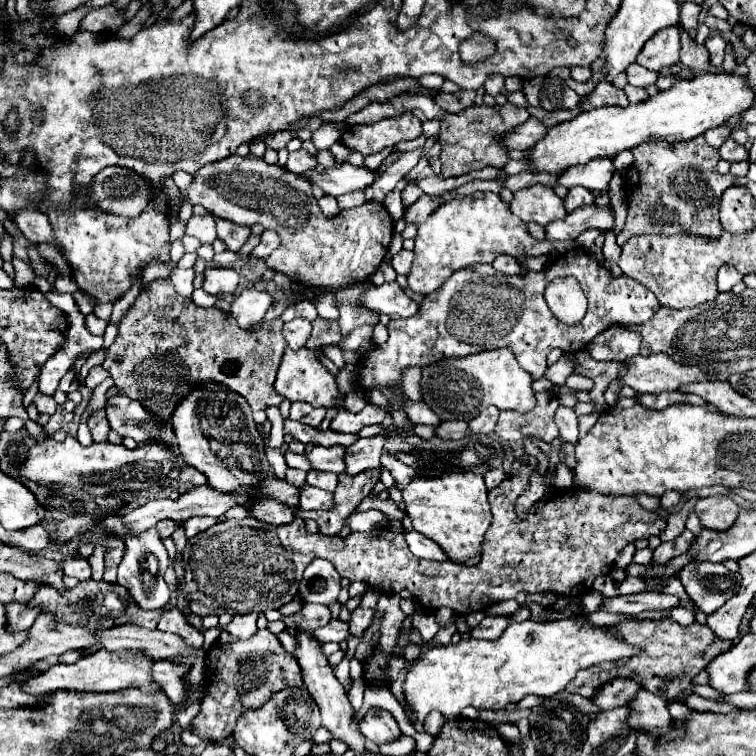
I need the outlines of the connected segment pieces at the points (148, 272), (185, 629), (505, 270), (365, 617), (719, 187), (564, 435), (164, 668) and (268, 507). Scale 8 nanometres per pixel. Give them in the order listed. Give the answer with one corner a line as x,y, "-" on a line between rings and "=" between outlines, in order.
153,261
145,269
142,275
142,288
146,288
149,283
157,278
166,278
170,271
166,264
=
172,608
170,612
166,612
160,622
158,622
158,630
164,630
164,632
174,632
174,634
180,634
182,638
186,638
186,642
192,642
192,646
202,646
204,644
204,634
194,628
186,614
180,612
178,608
=
502,254
502,256
496,258
494,268
496,268
500,274
520,274
520,272
522,272
518,260
512,258
512,256
506,256
506,254
=
356,608
352,612
352,618
350,618
350,632
356,636
356,638
362,638
364,630
370,626
370,620
374,616
374,610
372,608
=
704,136
674,144
644,142
644,146
636,146
632,152
634,164
626,170
628,220
622,232
616,236
618,246
624,246
624,242
636,234
676,234
680,228
686,228
690,234
712,238
722,234
722,224
718,218
720,196
734,184
748,184
748,178
720,174
716,170
718,154
716,150
708,148
=
558,406
554,420
560,428
560,438
564,442
576,444
578,442
578,416
574,414
574,410
566,408
566,406
=
156,660
152,664
152,678
164,686
168,698
172,698
172,702
184,702
184,678
188,674
192,666
184,666
182,664
174,664
174,662
160,662
=
268,498
256,500
256,504
250,506
250,512
254,518
270,524
286,524
294,520
294,508
288,508
280,502
272,502

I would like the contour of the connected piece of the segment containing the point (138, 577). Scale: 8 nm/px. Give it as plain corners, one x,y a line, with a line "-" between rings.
146,530
140,536
128,536
124,538
126,552
118,566
118,584
124,586
130,596
136,600
136,604
144,610
160,610
170,600
170,588
164,582
164,572
168,568
168,552
154,530

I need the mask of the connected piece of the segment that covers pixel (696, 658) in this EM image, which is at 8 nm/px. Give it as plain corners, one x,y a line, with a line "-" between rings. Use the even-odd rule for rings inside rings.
628,618
628,620
620,622
618,626
610,626
610,630
616,630
620,634
620,638
624,638
624,642
642,648
638,658
644,658
646,666
650,666
650,670
656,674
656,676
642,676
642,680
644,680
642,684
646,686
646,690
658,692
658,696
662,696
666,700
674,698
682,690
686,690
690,686
692,678
700,670
704,670
714,656
718,656
720,652
730,648
730,642
720,642
708,626
698,624
698,622
694,622
690,626
680,626
672,618
662,618
658,622

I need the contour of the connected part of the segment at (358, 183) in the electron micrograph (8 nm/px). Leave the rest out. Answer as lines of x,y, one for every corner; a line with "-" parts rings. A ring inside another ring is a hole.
344,162
340,166
328,168
322,174
316,170
308,170
308,172
300,174
298,178
310,182
312,186
320,186
330,196
340,196
340,194
348,194
352,190
364,190
364,186
372,184
374,172
370,172
368,168
356,168
356,166
350,166
348,162

